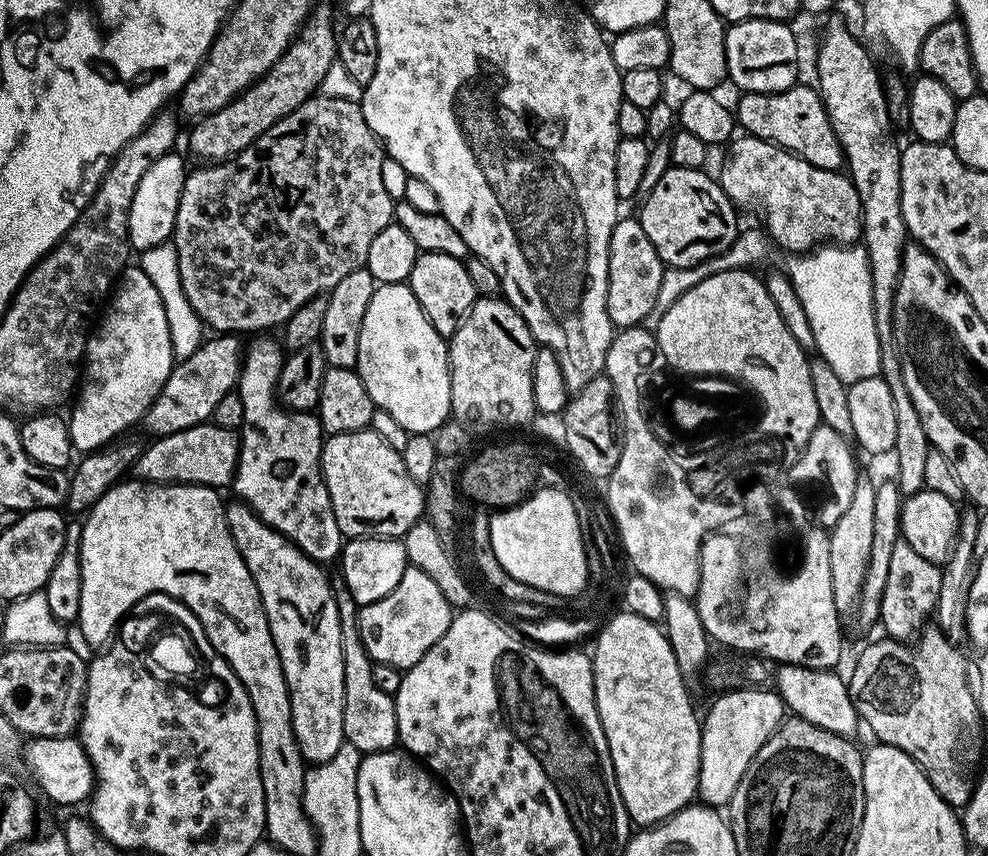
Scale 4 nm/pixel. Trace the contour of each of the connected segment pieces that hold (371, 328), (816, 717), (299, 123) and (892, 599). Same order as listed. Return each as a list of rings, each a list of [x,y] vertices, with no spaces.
[[[407,283],[379,285],[370,298],[366,318],[362,318],[362,334],[358,334],[358,362],[354,371],[366,386],[366,394],[377,408],[386,410],[410,434],[432,434],[452,416],[452,369],[448,367],[449,341],[430,326],[430,318],[418,306],[418,298]]]
[[[780,664],[774,672],[774,688],[784,699],[784,707],[793,717],[814,722],[814,726],[822,726],[822,730],[852,738],[858,725],[856,703],[848,693],[845,677],[836,674],[832,670],[807,668],[801,664]]]
[[[314,94],[302,102],[302,106],[270,126],[270,130],[263,132],[238,155],[207,166],[196,166],[200,168],[193,167],[184,179],[182,198],[178,202],[178,218],[174,222],[170,243],[176,247],[182,290],[186,294],[186,302],[194,306],[194,314],[198,314],[202,323],[216,334],[264,334],[272,330],[268,328],[279,329],[292,317],[294,310],[302,310],[306,302],[331,292],[338,282],[342,282],[342,278],[346,278],[346,274],[365,267],[370,254],[370,242],[374,242],[374,237],[382,234],[382,230],[386,230],[386,226],[394,220],[394,201],[390,194],[386,194],[386,185],[382,183],[382,162],[385,158],[381,142],[372,133],[370,126],[366,126],[366,118],[362,118],[357,101]]]
[[[902,538],[894,546],[894,555],[890,558],[890,574],[887,575],[886,590],[882,596],[879,623],[889,637],[901,642],[912,642],[919,637],[935,613],[938,602],[938,590],[942,590],[941,565],[930,562],[914,550]]]

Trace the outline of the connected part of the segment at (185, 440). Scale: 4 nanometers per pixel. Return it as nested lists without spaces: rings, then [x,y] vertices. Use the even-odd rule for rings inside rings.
[[[211,422],[178,430],[178,434],[153,439],[138,458],[134,469],[139,479],[153,484],[201,484],[207,488],[224,490],[236,477],[240,457],[240,437],[231,428]]]

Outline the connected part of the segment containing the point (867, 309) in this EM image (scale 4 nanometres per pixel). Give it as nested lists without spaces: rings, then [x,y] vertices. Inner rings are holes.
[[[863,243],[821,246],[796,254],[786,267],[786,275],[810,318],[815,351],[849,385],[862,378],[880,375],[880,348],[871,304],[871,268]]]

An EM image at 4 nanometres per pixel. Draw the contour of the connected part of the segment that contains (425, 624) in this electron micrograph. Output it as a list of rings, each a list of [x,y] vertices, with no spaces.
[[[410,566],[402,574],[402,582],[398,582],[386,598],[359,609],[356,621],[369,658],[377,664],[407,670],[419,662],[422,654],[426,654],[442,634],[446,634],[453,615],[454,609],[442,598],[438,585],[422,574],[422,570]]]

